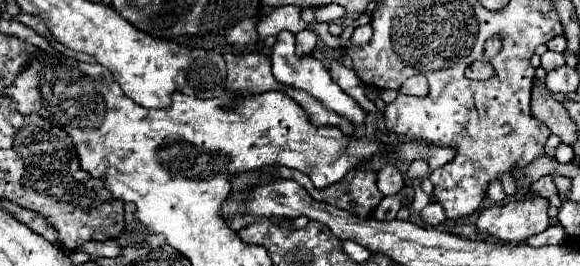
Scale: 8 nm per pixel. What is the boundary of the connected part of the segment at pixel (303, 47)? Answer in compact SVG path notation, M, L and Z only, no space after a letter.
M302 30L296 34L296 54L304 56L304 54L312 54L314 46L316 46L316 34L312 30Z

